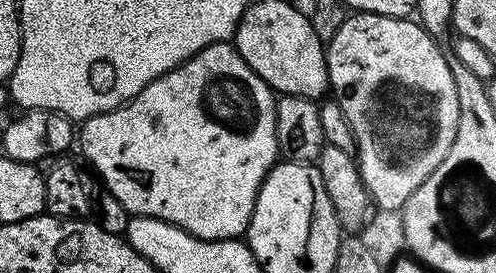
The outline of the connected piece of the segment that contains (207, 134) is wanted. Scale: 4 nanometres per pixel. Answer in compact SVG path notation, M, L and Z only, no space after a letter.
M230 42L214 43L206 47L204 51L196 53L191 59L187 59L181 66L155 78L141 93L135 95L122 107L84 120L79 129L79 145L81 141L81 149L86 159L103 179L106 185L104 188L108 194L117 197L122 203L130 204L135 199L142 199L143 207L141 209L144 214L155 215L167 222L175 223L198 239L234 238L236 233L244 230L264 177L267 176L279 157L279 143L276 140L276 102L273 90L264 83L261 76L253 73L253 69L249 69L249 65L240 57L239 52Z

